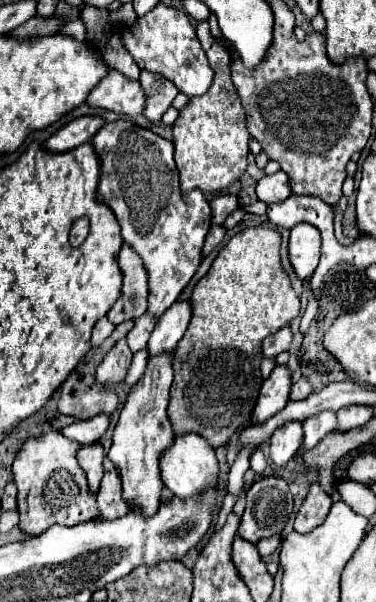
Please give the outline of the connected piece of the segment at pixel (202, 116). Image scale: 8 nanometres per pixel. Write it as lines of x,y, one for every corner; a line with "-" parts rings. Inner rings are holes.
203,20
197,24
197,36
207,52
209,64
215,72
211,88
203,96
189,98
187,106
179,112
179,118
173,122
173,144
175,144
175,162
181,176
181,192
187,194
193,188
201,192
219,192
235,182
247,168
249,154
249,130
245,124
245,110
241,106
239,94
231,84
231,54
221,46
209,32
209,22

